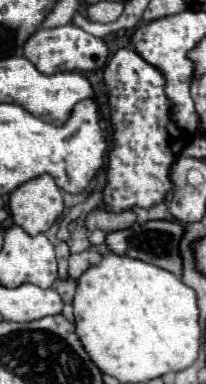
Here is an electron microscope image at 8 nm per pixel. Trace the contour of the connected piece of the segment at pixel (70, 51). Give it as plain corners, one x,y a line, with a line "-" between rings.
65,24
65,26
57,26
57,28
39,28
25,42
23,54
27,60
35,62
35,68
43,74
55,74
55,70
89,72
89,70
97,70
97,68
105,66
105,62
109,58
109,46
103,38
95,38
75,24

